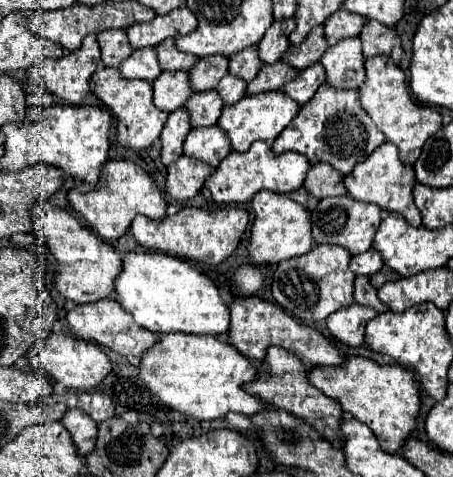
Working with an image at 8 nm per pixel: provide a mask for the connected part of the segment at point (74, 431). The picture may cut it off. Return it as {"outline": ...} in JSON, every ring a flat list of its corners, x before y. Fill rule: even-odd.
{"outline":[[69,409,65,413,65,417,61,419,61,423,71,433,81,457,85,457,87,453,91,453,95,449,97,423,87,413,83,413,81,409]]}

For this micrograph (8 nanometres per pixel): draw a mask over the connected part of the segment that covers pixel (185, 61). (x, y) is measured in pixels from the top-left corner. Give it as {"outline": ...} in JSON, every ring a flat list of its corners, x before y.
{"outline":[[165,39,161,45,155,47,155,51,157,51,157,57,159,57,163,71,179,71,179,69,189,71,199,61,195,55,177,51,173,39]]}

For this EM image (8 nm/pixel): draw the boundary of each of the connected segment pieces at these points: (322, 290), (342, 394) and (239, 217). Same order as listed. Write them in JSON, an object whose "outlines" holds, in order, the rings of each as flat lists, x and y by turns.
{"outlines":[[[317,245,307,255,279,263,273,277,273,297,275,301,299,321,323,321,331,313,349,307,353,299,355,273,349,269,351,253,339,245]],[[347,357,341,367,313,367,309,371,309,381,327,397,337,399,347,415,365,423,387,453,399,453,417,427,421,399,411,369,399,365,383,367,365,357]],[[185,207,173,217,165,217,161,221,147,219,145,215,137,215,131,225,131,233,135,235,137,243,141,243,147,249,155,249,167,255,177,255,193,263,217,265,227,257,231,257,231,253,237,249,247,229,247,223,249,223,249,213,245,209,225,207,217,211,203,211,195,207]]]}

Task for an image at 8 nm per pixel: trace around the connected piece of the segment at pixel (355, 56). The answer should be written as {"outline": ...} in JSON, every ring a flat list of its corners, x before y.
{"outline":[[345,39,335,43,331,49,327,49,321,63,327,71,327,83,331,83,337,89,359,89,365,81,365,57,359,39]]}

